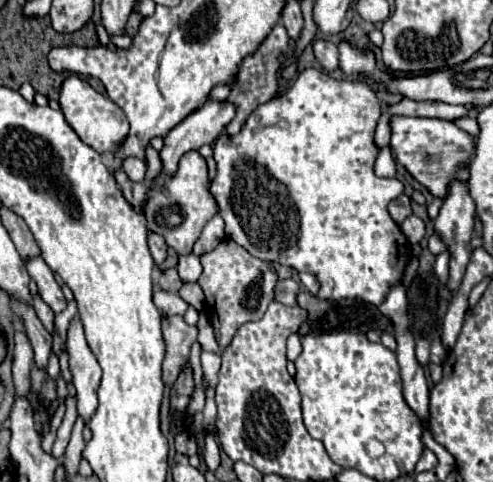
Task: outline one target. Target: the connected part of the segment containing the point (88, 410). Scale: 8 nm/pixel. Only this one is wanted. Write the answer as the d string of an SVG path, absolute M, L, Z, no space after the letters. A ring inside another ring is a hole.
M73 317L69 323L67 351L69 351L69 369L73 375L73 385L77 389L77 411L85 421L89 421L97 407L101 369L91 349L87 349L87 339L83 337L83 323L79 321L79 317Z

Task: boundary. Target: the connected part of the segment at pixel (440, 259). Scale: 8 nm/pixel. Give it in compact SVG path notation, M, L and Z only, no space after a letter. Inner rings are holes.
M443 251L441 255L437 255L437 261L435 261L435 273L437 273L437 277L439 277L441 285L445 285L445 281L447 281L447 271L449 271L449 255L451 255L451 253Z

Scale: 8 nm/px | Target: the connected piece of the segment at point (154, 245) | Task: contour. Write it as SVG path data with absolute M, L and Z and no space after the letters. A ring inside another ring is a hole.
M149 233L149 251L151 251L155 263L161 263L167 255L167 245L165 245L163 237L159 237L157 233Z

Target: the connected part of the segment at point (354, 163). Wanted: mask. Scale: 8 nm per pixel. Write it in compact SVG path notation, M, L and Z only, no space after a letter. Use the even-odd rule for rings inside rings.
M305 69L299 73L297 81L281 95L277 95L275 99L259 105L245 121L243 129L235 135L229 137L225 131L219 135L219 139L215 141L213 147L213 157L217 163L217 175L209 185L209 191L213 195L213 199L217 201L219 207L219 215L225 221L225 235L229 239L233 239L237 245L241 245L243 249L247 249L253 257L259 257L263 261L271 261L271 263L281 263L287 267L297 269L299 273L307 271L313 273L319 281L321 281L321 291L319 297L327 299L327 301L339 301L339 299L363 299L367 303L379 305L389 287L401 281L403 269L411 259L411 245L405 239L405 235L401 233L401 229L397 227L397 223L391 219L387 205L403 195L403 183L397 179L385 179L385 177L375 177L373 165L375 165L375 157L379 155L379 147L373 141L375 135L375 127L377 127L377 119L381 115L381 105L373 93L373 89L367 83L361 81L351 81L351 79L333 79L327 73L319 71L319 69Z

